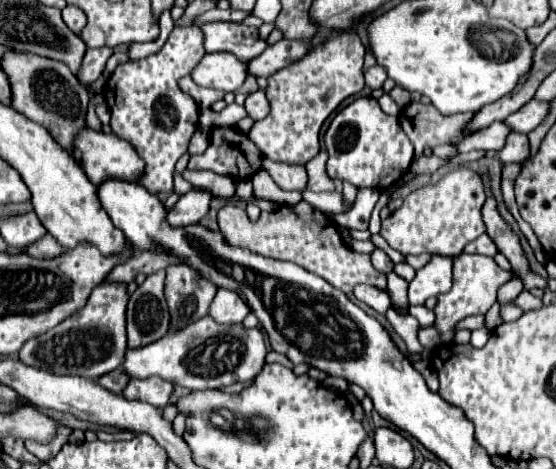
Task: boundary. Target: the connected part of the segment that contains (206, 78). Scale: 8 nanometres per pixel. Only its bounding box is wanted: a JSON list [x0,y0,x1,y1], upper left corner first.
[193,52,249,92]

